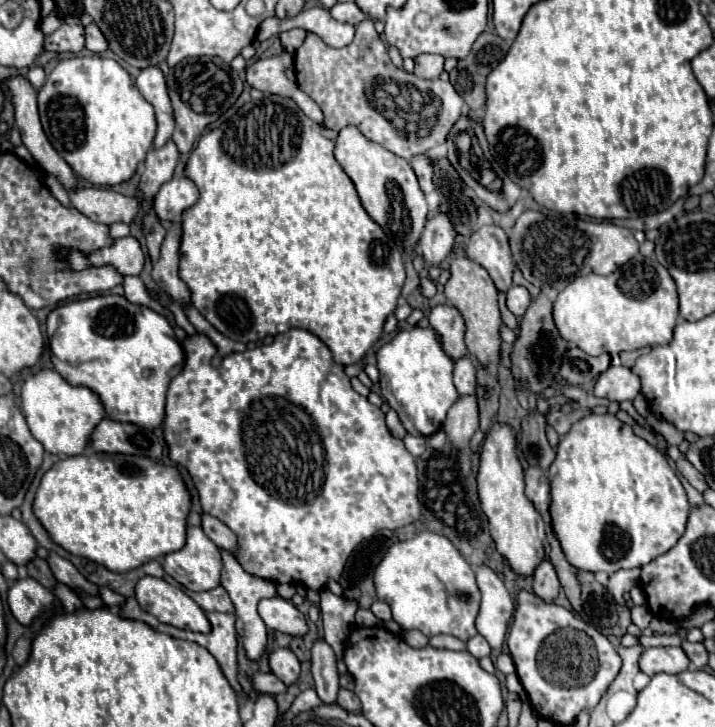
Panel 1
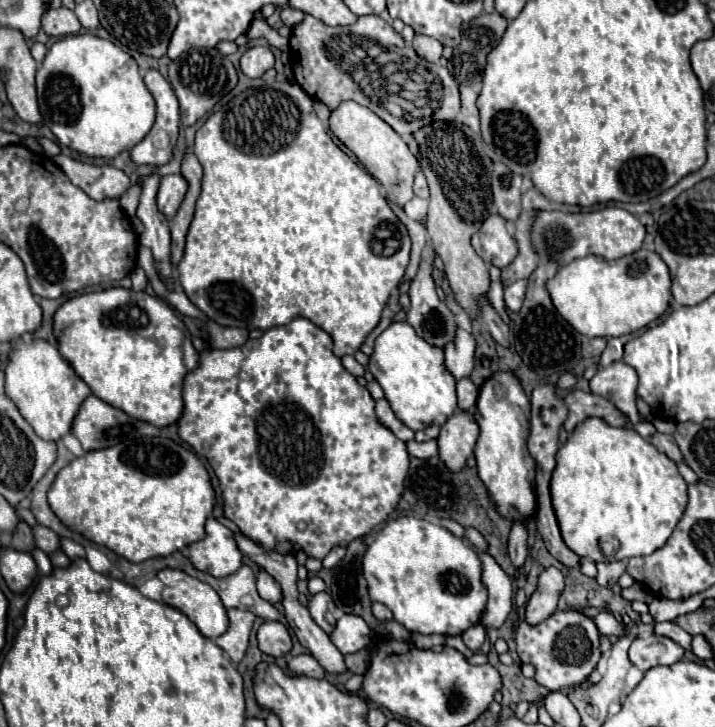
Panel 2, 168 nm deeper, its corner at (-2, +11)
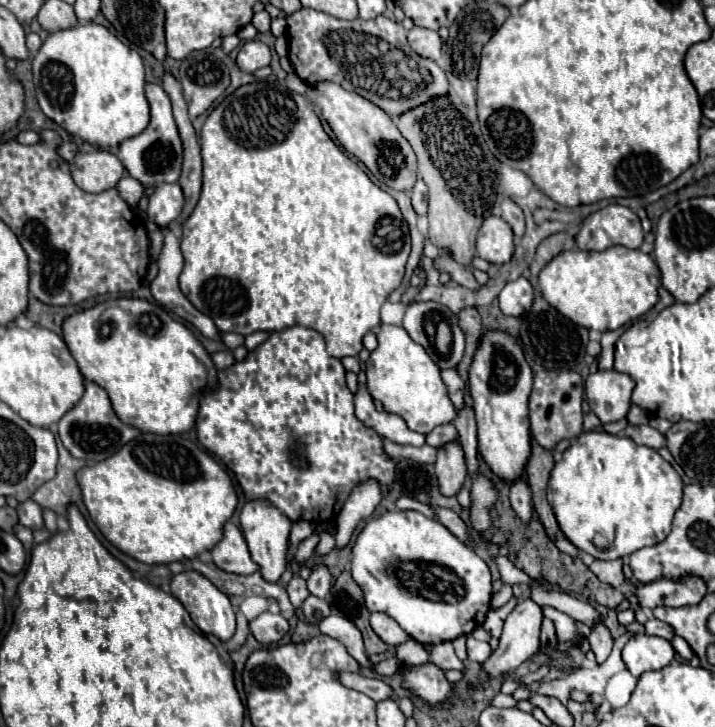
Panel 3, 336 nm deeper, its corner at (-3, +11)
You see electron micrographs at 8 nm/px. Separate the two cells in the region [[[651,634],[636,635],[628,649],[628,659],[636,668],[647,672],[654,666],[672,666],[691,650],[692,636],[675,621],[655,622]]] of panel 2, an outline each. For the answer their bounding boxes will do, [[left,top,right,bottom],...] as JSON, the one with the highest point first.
[[653,621,691,652],[628,633,687,672]]

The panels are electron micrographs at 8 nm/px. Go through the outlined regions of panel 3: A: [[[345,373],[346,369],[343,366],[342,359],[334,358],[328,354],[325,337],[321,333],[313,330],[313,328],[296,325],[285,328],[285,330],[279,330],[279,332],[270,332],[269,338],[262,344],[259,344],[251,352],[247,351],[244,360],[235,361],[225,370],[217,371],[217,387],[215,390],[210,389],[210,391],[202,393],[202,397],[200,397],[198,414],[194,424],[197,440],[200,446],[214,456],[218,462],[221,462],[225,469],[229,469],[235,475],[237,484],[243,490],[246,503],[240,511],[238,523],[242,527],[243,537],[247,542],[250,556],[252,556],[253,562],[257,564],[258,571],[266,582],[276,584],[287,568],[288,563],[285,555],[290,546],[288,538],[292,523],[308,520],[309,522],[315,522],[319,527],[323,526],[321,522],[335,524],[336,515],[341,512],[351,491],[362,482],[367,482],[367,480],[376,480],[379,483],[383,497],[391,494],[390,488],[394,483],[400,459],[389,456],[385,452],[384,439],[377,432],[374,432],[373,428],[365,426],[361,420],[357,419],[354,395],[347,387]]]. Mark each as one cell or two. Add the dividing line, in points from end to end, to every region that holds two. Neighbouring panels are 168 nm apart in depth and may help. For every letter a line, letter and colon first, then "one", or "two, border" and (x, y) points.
A: two, border (246, 501), (266, 499), (292, 522)

